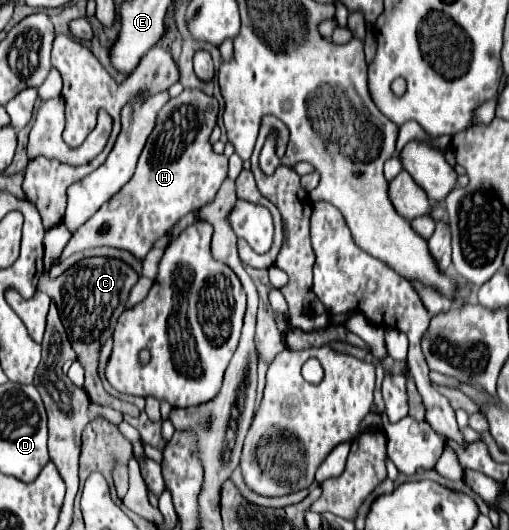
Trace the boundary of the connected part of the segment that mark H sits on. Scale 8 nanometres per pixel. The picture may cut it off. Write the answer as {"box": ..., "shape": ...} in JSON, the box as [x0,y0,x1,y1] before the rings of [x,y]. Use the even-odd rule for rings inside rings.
{"box":[51,90,229,266],"shape":[[[193,90],[185,102],[183,96],[171,98],[157,114],[155,128],[139,156],[133,178],[71,236],[51,266],[61,264],[75,252],[97,246],[127,250],[137,260],[143,260],[155,242],[167,236],[183,216],[211,204],[229,170],[227,158],[215,154],[209,144],[209,136],[217,124],[217,112],[217,100],[201,90]]]}

